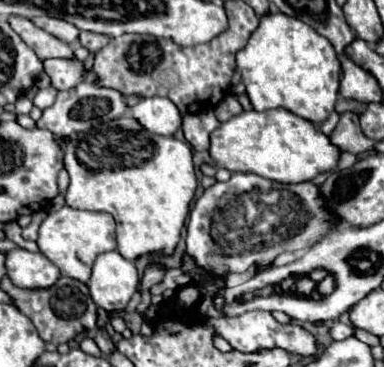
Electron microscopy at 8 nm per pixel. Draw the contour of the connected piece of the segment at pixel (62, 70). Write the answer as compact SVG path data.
M53 58L53 60L45 60L43 66L51 78L51 84L57 90L69 90L81 82L95 82L95 74L85 72L83 62L79 62L79 60Z

